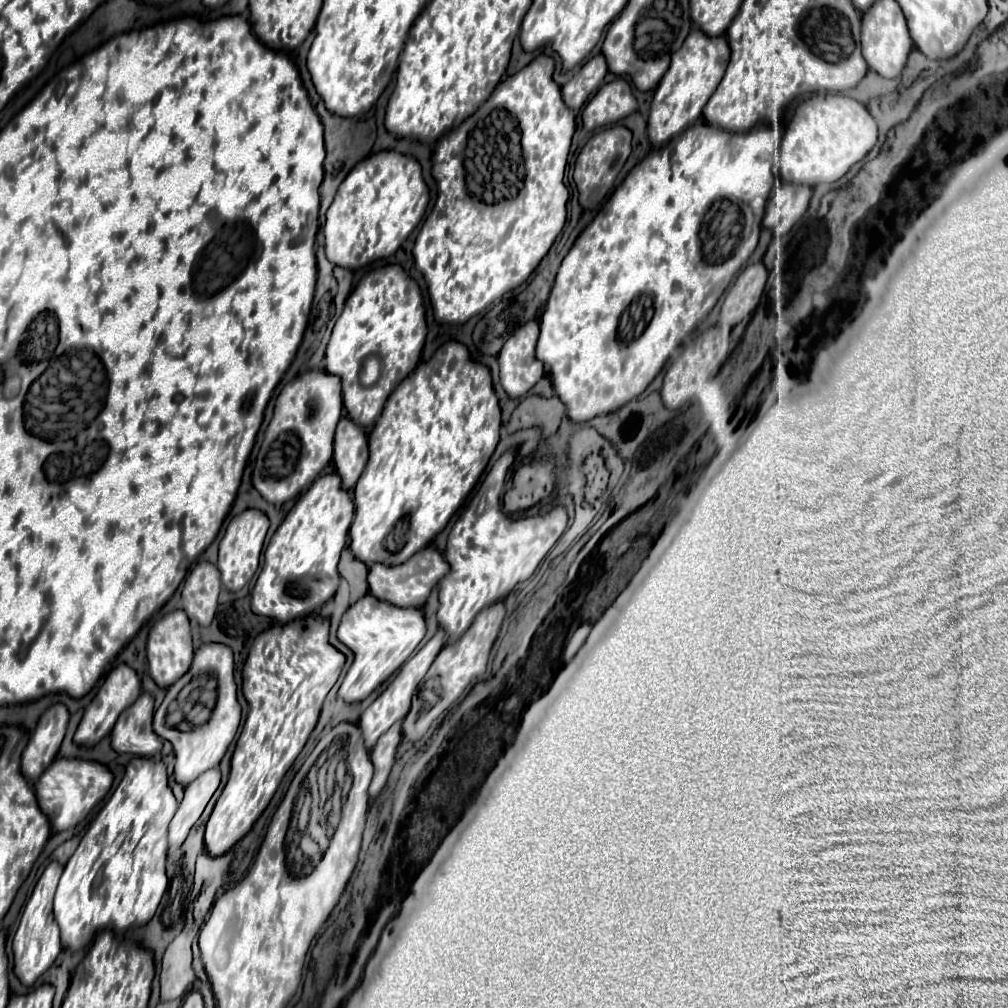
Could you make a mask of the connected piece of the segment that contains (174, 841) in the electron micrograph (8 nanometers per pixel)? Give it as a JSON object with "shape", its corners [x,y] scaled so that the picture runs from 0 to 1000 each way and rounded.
{"shape":[[[216,761],[206,763],[196,773],[192,773],[188,779],[185,779],[183,793],[167,820],[167,836],[171,842],[175,842],[183,836],[187,824],[200,809],[202,801],[206,799],[208,791],[216,783],[216,779],[218,779],[218,763]]]}

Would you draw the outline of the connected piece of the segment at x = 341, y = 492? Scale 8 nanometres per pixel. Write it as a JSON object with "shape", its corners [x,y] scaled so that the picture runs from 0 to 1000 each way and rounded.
{"shape":[[[335,469],[315,473],[290,501],[276,527],[270,531],[262,563],[250,584],[250,606],[286,618],[294,612],[317,604],[335,582],[335,555],[343,541],[345,525],[351,513],[347,489],[339,483]]]}

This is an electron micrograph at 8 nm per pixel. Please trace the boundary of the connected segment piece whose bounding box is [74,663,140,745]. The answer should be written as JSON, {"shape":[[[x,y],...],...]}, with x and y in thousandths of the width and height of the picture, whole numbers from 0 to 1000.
{"shape":[[[125,658],[115,660],[115,662],[105,670],[105,674],[103,674],[103,678],[99,680],[97,688],[93,689],[93,693],[91,693],[89,699],[85,701],[83,711],[81,711],[81,715],[79,715],[79,719],[77,719],[75,729],[73,729],[73,735],[79,737],[79,739],[93,739],[95,735],[99,735],[103,729],[109,727],[113,715],[117,713],[117,707],[121,707],[121,703],[129,701],[129,699],[135,695],[137,689],[139,689],[139,672],[137,672],[137,668],[135,668],[131,662],[127,662]]]}

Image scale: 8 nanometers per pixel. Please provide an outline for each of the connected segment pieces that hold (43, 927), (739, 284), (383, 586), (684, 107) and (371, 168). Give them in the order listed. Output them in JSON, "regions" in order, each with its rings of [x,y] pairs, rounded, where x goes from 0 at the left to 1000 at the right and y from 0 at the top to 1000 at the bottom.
{"regions":[[[[52,854],[44,866],[40,868],[30,892],[24,898],[24,906],[18,918],[18,924],[12,934],[12,945],[14,945],[14,965],[24,977],[32,977],[58,949],[62,942],[60,922],[53,910],[53,891],[58,872],[62,868],[62,858],[58,854]]],[[[746,261],[742,263],[728,279],[724,285],[716,307],[714,307],[714,320],[720,322],[730,322],[734,320],[740,313],[744,313],[756,293],[758,281],[760,281],[762,269],[756,261]]],[[[425,541],[397,561],[369,561],[365,566],[367,588],[371,592],[375,592],[379,596],[387,596],[391,600],[419,602],[423,598],[429,582],[442,570],[442,564],[446,564],[446,561],[442,559],[440,551],[433,543]]],[[[687,29],[683,33],[677,47],[667,55],[663,70],[649,88],[643,116],[643,136],[649,146],[657,146],[661,140],[665,140],[665,136],[677,132],[677,128],[687,124],[696,114],[696,106],[712,86],[712,80],[720,70],[722,59],[724,47],[718,37],[704,37],[694,29]]],[[[389,148],[365,154],[343,174],[323,209],[319,227],[323,235],[323,255],[331,263],[357,267],[393,251],[397,241],[419,217],[425,197],[425,186],[419,178],[417,162],[411,156]]]]}

